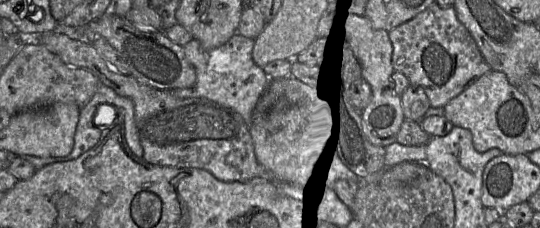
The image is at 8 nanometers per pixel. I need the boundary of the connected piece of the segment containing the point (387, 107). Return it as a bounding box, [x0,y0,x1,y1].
[333,18,405,147]

